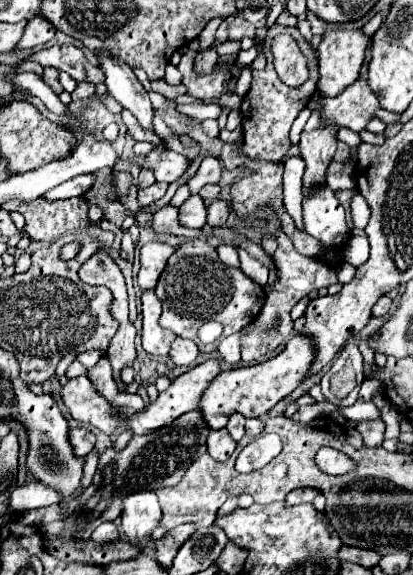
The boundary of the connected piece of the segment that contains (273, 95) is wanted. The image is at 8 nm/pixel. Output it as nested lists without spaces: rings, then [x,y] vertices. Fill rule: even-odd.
[[[274,24],[268,28],[266,32],[266,38],[264,38],[264,54],[266,54],[266,68],[264,70],[252,70],[252,86],[248,90],[248,94],[244,96],[244,106],[240,108],[242,110],[242,128],[244,128],[244,146],[242,146],[242,152],[252,158],[252,160],[266,160],[266,162],[282,162],[282,158],[286,156],[288,148],[290,148],[290,138],[288,138],[288,132],[290,132],[290,126],[294,122],[294,118],[298,116],[298,112],[308,104],[310,96],[314,94],[316,90],[316,82],[318,82],[318,66],[316,66],[316,56],[310,48],[310,44],[306,42],[306,38],[298,32],[298,28],[290,28],[290,26],[282,26],[282,24]],[[276,34],[292,34],[294,40],[298,42],[300,46],[300,52],[306,56],[308,60],[308,80],[298,86],[298,88],[290,88],[286,86],[276,70],[274,70],[274,64],[272,64],[272,38]]]

